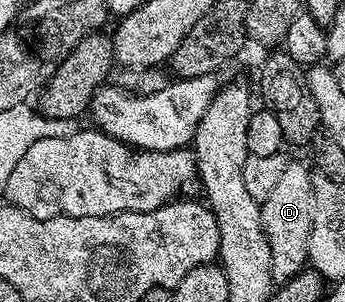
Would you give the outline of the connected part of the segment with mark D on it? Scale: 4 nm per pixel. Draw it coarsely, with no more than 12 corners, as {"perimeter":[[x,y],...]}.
{"perimeter":[[288,163],[261,202],[271,280],[308,264],[312,170]]}

